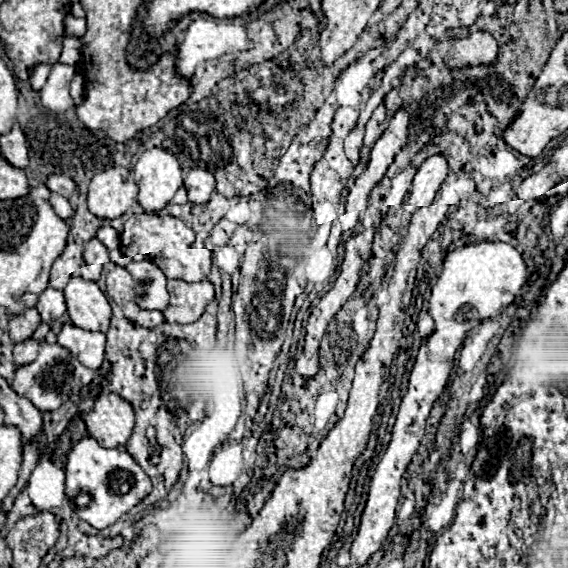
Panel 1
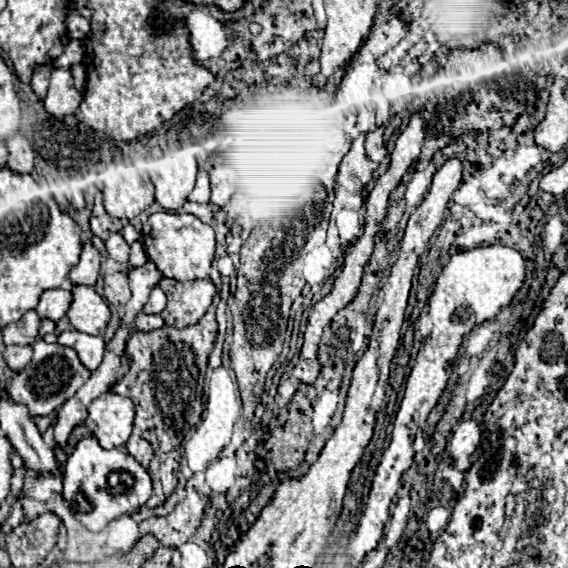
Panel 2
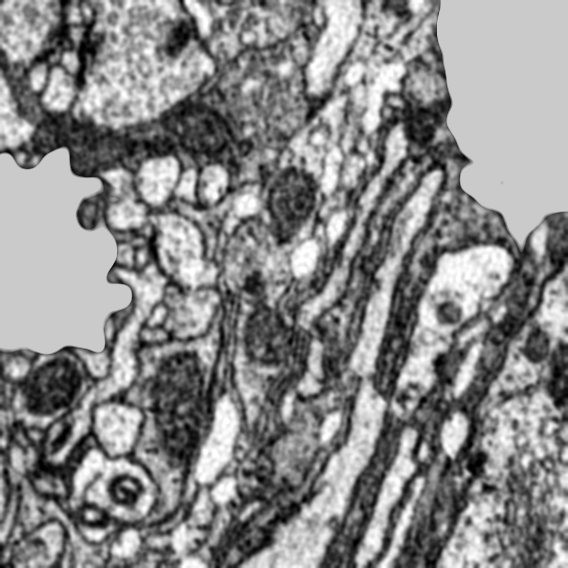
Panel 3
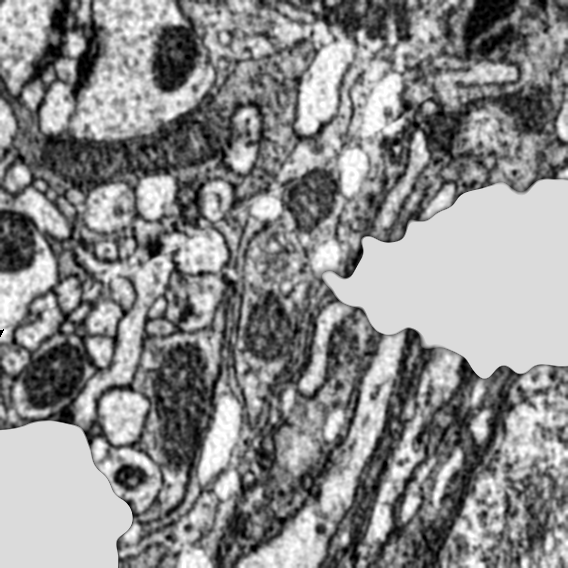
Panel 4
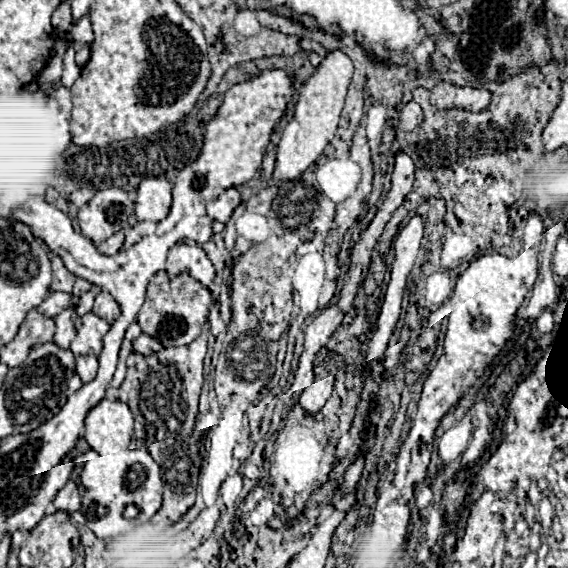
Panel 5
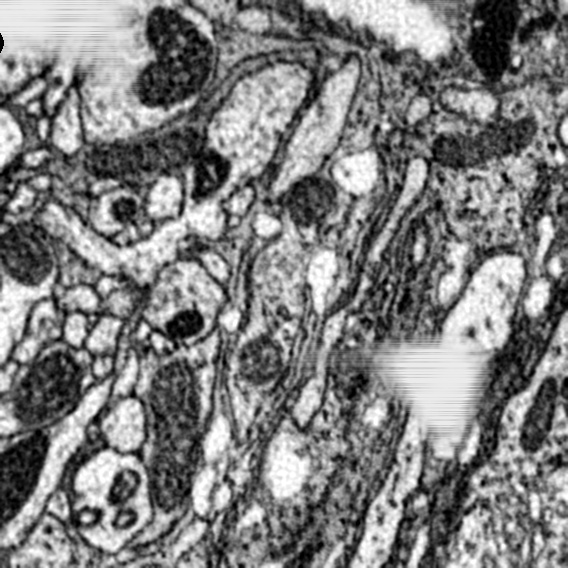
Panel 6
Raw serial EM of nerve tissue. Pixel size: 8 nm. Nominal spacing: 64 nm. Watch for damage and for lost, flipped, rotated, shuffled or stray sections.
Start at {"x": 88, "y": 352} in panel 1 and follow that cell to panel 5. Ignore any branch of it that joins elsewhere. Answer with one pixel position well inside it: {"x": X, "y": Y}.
{"x": 86, "y": 366}

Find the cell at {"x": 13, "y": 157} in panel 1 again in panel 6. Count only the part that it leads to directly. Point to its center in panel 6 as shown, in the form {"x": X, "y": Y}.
{"x": 25, "y": 197}

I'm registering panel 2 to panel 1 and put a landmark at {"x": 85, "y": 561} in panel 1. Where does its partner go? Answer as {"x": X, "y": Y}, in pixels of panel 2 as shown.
{"x": 81, "y": 562}

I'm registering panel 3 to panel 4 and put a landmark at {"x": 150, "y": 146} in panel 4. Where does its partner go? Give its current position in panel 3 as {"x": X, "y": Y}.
{"x": 151, "y": 135}

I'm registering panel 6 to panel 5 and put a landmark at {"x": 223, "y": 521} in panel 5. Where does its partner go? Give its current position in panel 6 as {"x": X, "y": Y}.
{"x": 212, "y": 526}

